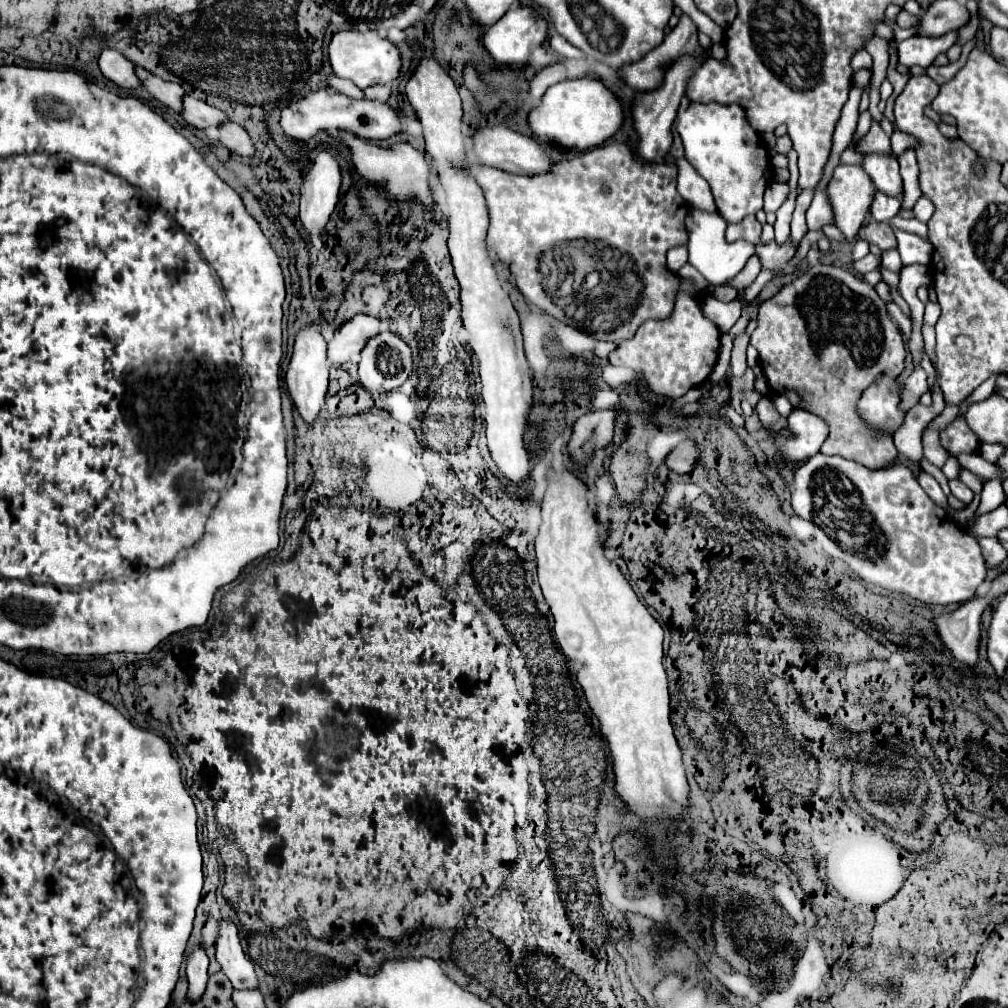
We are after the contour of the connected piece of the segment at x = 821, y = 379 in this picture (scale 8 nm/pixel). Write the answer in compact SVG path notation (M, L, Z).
M815 264L815 266L809 266L807 272L803 276L799 276L797 280L793 280L789 286L785 286L777 296L769 298L767 302L763 302L759 306L759 316L757 316L757 328L753 330L751 334L751 346L755 346L761 354L761 366L765 370L765 376L767 376L767 382L769 386L777 392L777 394L783 394L791 400L793 408L801 408L801 410L807 410L807 412L813 412L817 416L821 416L827 424L829 424L829 438L825 440L821 452L823 454L837 454L837 456L843 456L843 458L849 458L849 460L855 460L855 462L861 462L863 466L867 468L885 468L889 464L895 462L897 458L897 450L893 446L893 436L891 434L883 434L883 438L879 434L875 434L873 430L867 428L867 424L859 418L857 414L857 400L859 396L863 394L865 388L869 388L873 382L877 382L877 378L881 376L887 376L887 378L897 378L903 370L905 370L905 346L903 346L903 336L901 336L901 330L897 328L897 324L889 318L887 314L887 308L885 308L885 302L877 296L875 288L873 286L867 286L865 280L857 278L855 274L843 270L843 268L835 268L835 266L823 266L823 264Z

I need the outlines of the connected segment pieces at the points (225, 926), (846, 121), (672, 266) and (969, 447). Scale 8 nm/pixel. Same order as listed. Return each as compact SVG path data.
M221 922L221 934L217 938L217 960L221 962L221 970L227 974L235 990L251 990L259 986L255 968L241 948L239 932L233 922Z
M855 88L851 90L849 94L849 100L841 112L841 120L835 128L835 136L833 136L833 150L831 150L831 158L827 162L827 182L833 174L833 168L839 164L839 156L841 152L849 146L853 134L855 134L855 128L857 128L857 118L859 118L859 98L861 98L861 92L863 88Z
M677 246L677 248L669 250L667 266L671 272L679 272L685 262L687 262L687 246Z
M955 418L955 422L949 424L947 430L941 432L941 444L953 452L977 452L979 450L979 438L973 434L973 430L967 426L965 418Z

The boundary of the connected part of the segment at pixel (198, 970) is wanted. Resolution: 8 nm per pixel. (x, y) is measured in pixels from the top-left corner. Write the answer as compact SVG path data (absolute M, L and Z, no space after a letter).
M201 946L193 948L193 952L189 954L187 960L187 980L189 980L189 998L191 1000L199 1000L201 994L205 992L205 984L207 984L207 966L209 966L209 958L205 954L205 950Z

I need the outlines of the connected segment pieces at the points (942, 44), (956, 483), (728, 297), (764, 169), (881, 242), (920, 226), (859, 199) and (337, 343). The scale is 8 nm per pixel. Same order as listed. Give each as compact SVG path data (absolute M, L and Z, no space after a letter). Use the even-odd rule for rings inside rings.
M957 30L943 34L939 38L929 38L929 36L917 36L917 38L909 38L899 42L899 64L905 68L911 66L921 66L927 68L929 64L933 64L933 60L937 58L937 54L947 52L957 38Z
M949 480L949 488L951 488L951 494L953 494L957 500L961 500L961 502L965 502L965 504L971 502L973 492L971 492L961 480Z
M724 284L719 287L715 287L713 295L722 302L730 302L737 296L737 290Z
M691 102L677 122L677 132L683 140L687 162L707 180L717 210L727 222L741 222L747 214L763 208L763 192L773 180L773 166L767 160L763 140L751 128L739 104Z
M869 222L867 228L863 228L857 238L863 238L863 240L867 240L869 244L875 244L875 246L879 246L881 250L897 248L895 234L893 234L893 230L889 228L889 224L885 224L885 222Z
M895 216L891 222L893 222L899 230L903 230L903 232L911 232L911 234L917 234L917 236L929 240L927 224L925 224L925 222L919 222L919 220L915 220L915 218L913 218L913 220L905 220L905 218L901 218L901 216Z
M839 164L827 186L829 200L835 210L837 228L851 240L865 222L877 188L867 178L863 166Z
M357 314L335 330L335 336L327 346L329 362L343 362L347 356L359 356L367 340L371 340L371 336L377 336L379 332L381 328L375 316Z

